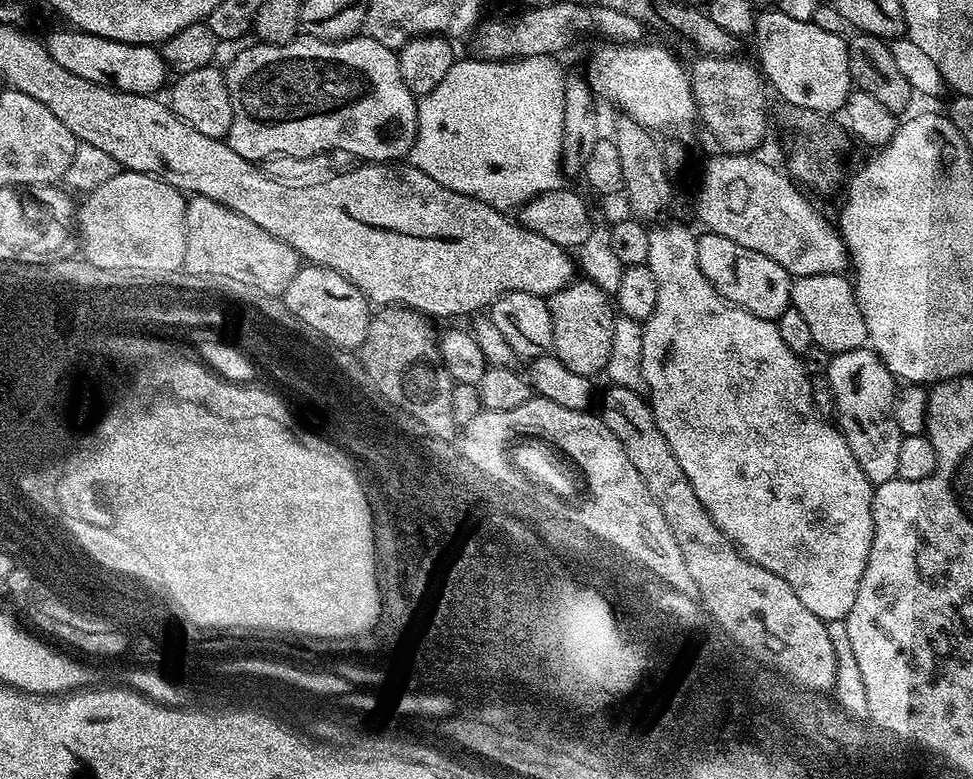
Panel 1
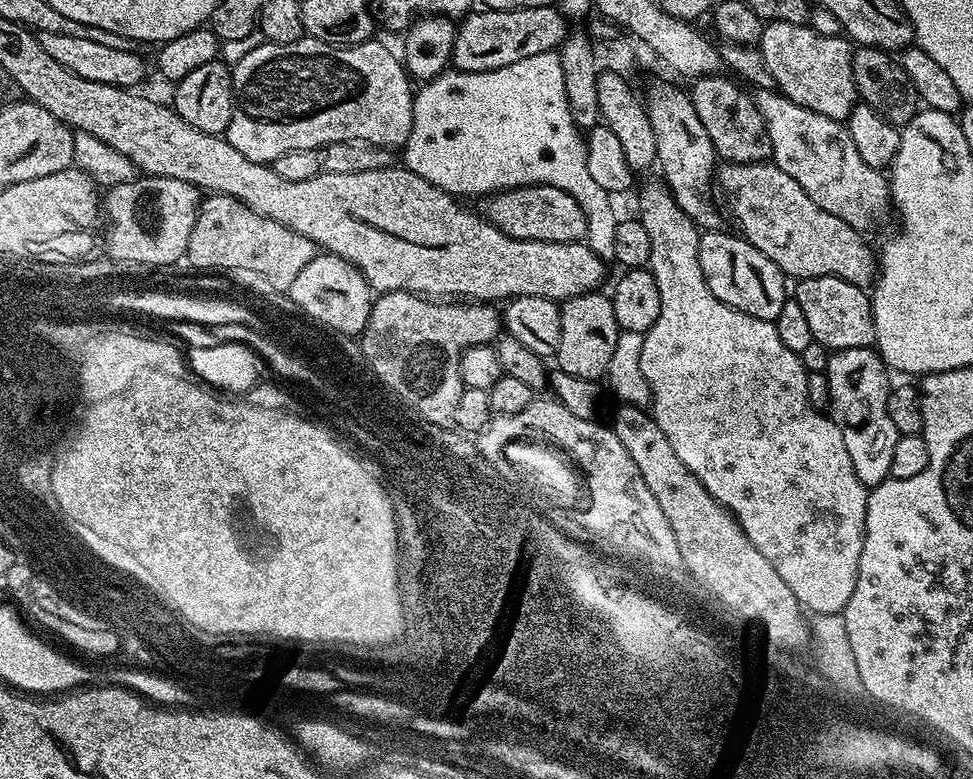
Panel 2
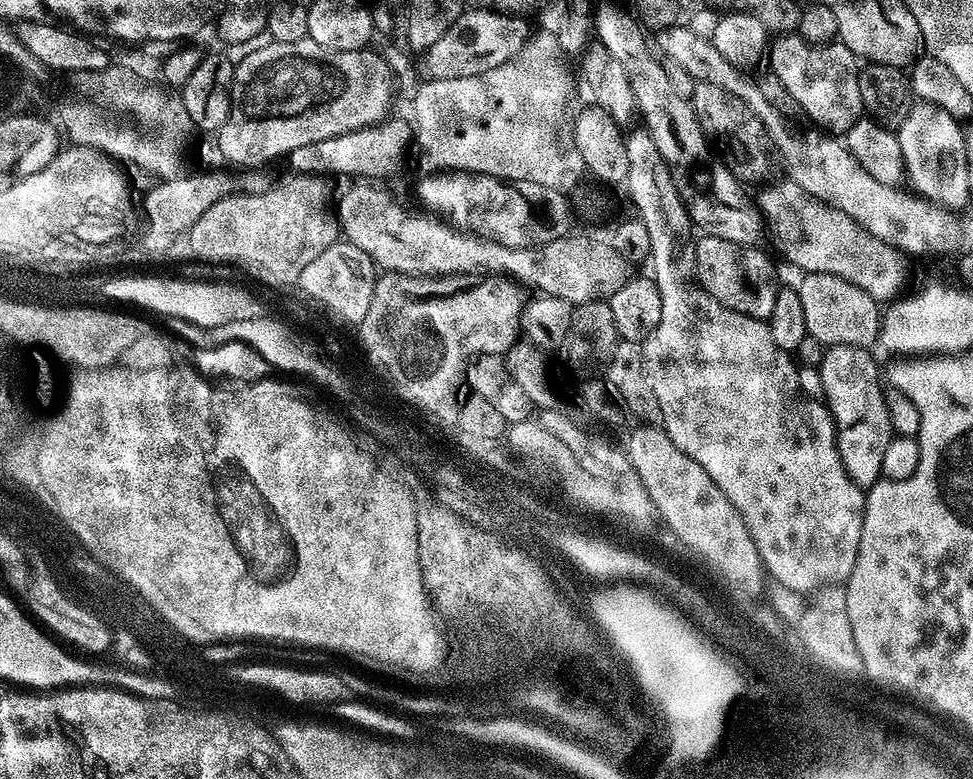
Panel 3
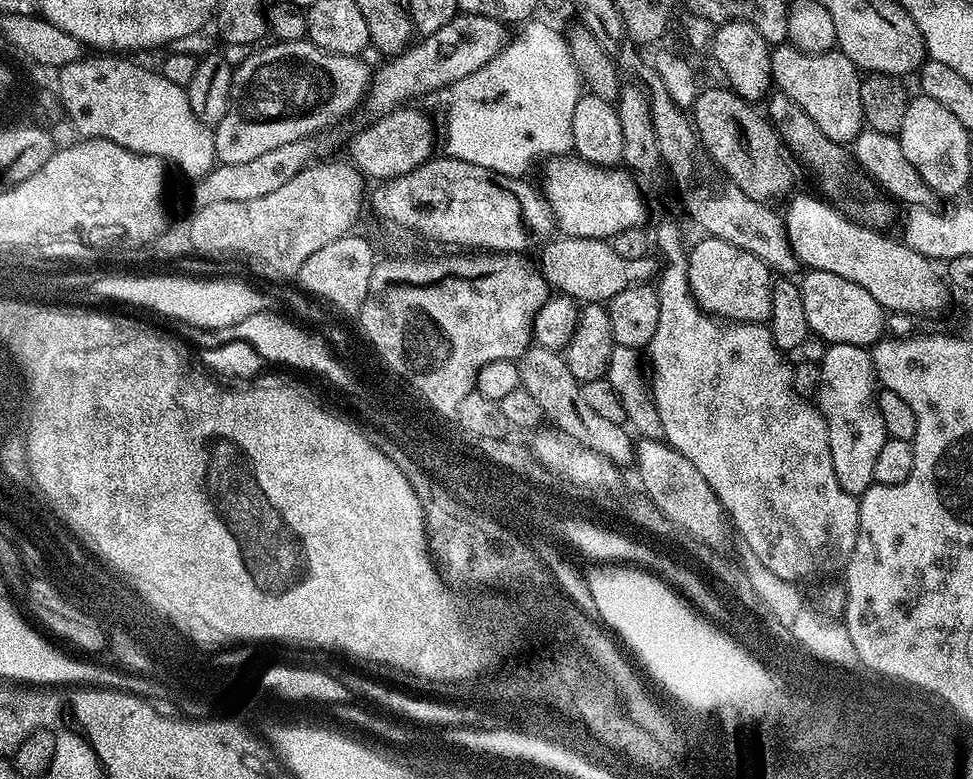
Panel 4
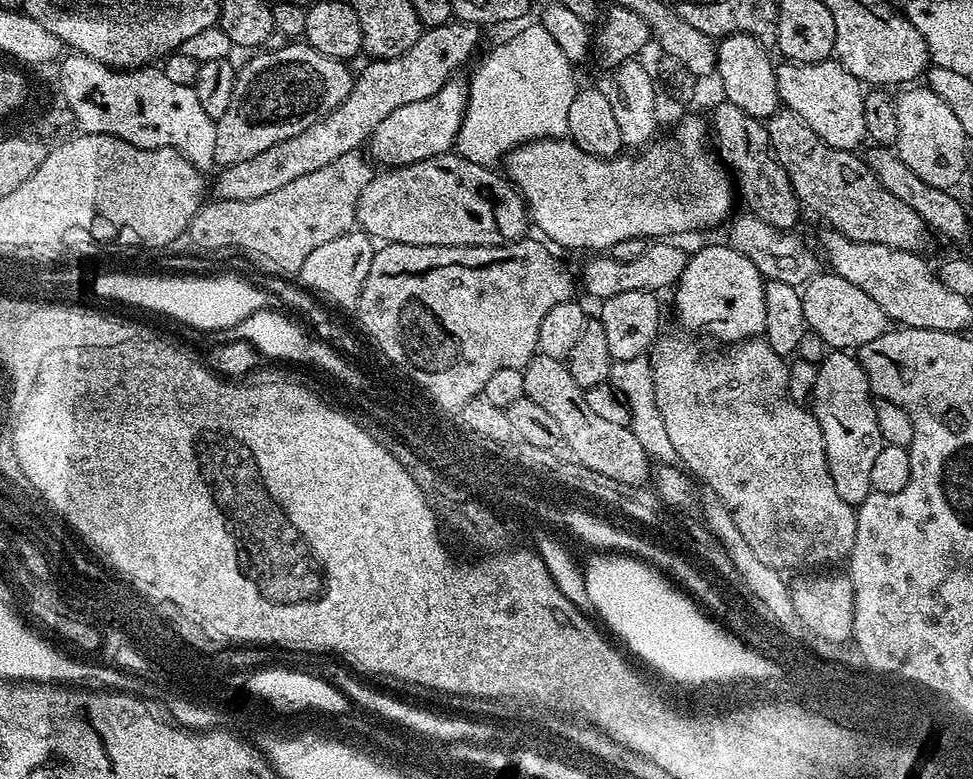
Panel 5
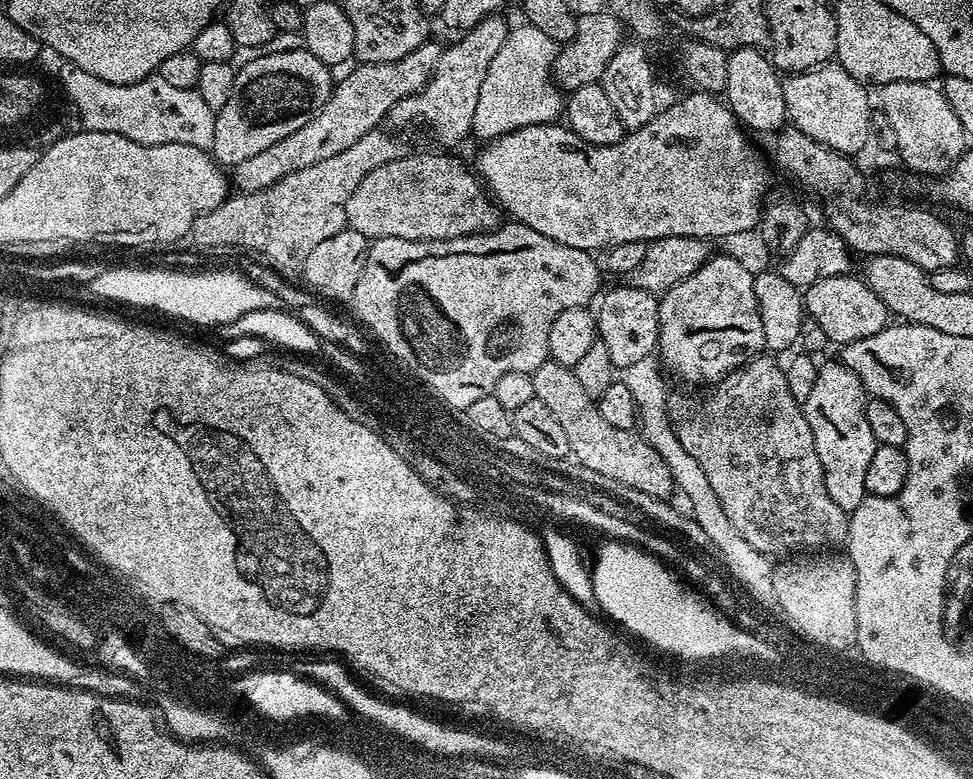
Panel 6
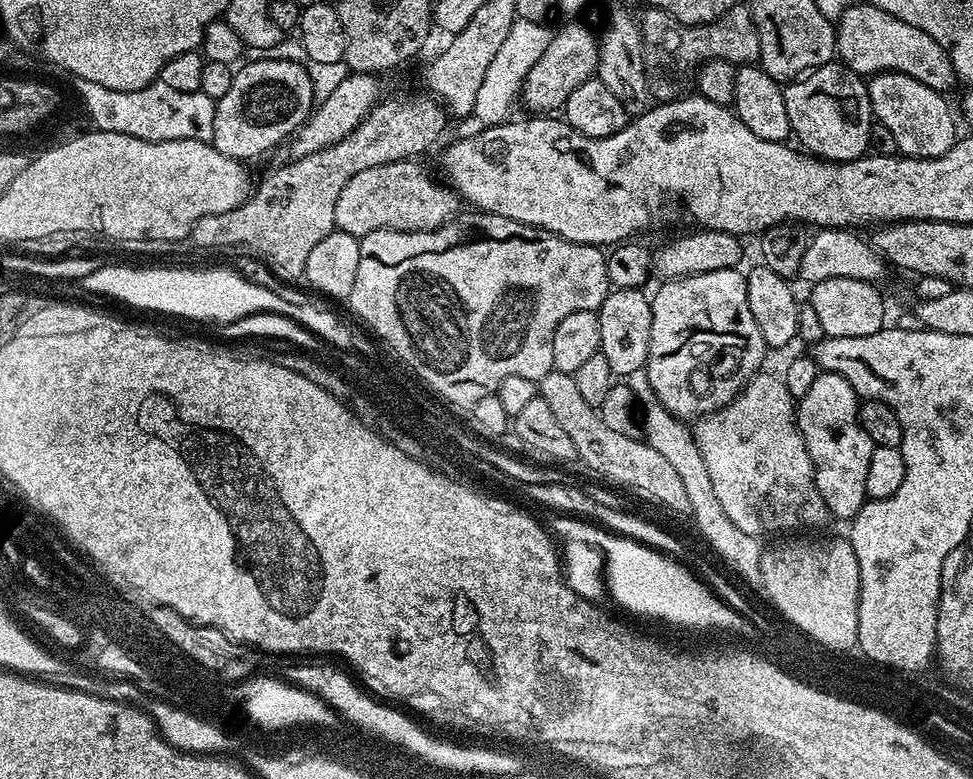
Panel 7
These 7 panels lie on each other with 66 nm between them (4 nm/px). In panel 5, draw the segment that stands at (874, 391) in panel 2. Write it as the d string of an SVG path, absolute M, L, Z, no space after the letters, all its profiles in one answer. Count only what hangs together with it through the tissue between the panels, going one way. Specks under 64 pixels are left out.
M848 350L829 351L828 357L815 369L810 411L822 430L830 478L842 502L858 506L872 492L870 470L884 439L878 434L874 418L874 393L859 359Z

